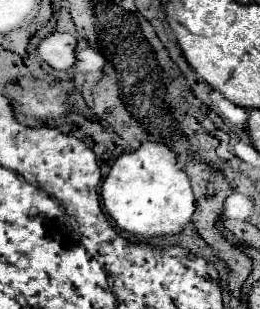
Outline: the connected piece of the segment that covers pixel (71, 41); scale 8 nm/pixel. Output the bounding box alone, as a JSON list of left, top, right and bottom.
[36,31,76,71]

